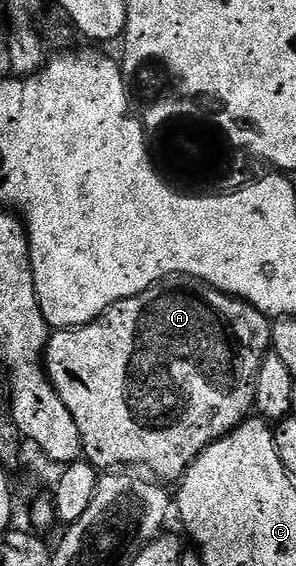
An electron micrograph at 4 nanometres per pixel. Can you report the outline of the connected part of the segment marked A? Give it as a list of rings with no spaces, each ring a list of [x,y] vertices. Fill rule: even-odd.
[[[176,276],[147,288],[141,294],[119,300],[111,308],[105,309],[93,322],[82,324],[79,328],[60,328],[52,331],[45,353],[47,377],[51,379],[51,385],[55,387],[57,394],[61,394],[61,402],[65,402],[69,414],[73,414],[77,430],[81,430],[83,456],[87,463],[100,470],[119,470],[122,469],[119,468],[122,464],[144,464],[156,481],[182,480],[187,468],[214,440],[228,436],[237,425],[252,415],[257,370],[261,370],[261,362],[269,354],[271,325],[272,321],[247,301],[211,288],[201,280],[192,280],[190,276]]]

